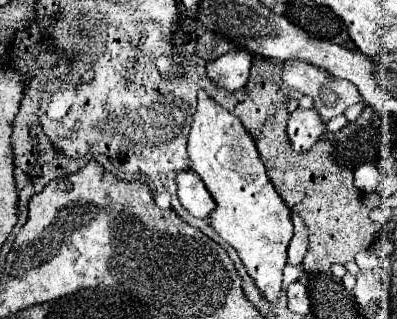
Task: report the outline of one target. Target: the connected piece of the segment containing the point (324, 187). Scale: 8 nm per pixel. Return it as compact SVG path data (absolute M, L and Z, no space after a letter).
M281 106L259 136L259 156L279 196L289 208L299 212L309 228L309 256L305 256L303 266L313 268L313 272L329 272L331 264L345 264L355 254L367 250L377 228L373 228L369 208L365 208L361 196L355 196L361 194L353 184L355 168L339 168L335 164L335 144L319 140L309 152L295 154L289 146L285 126L287 108Z

